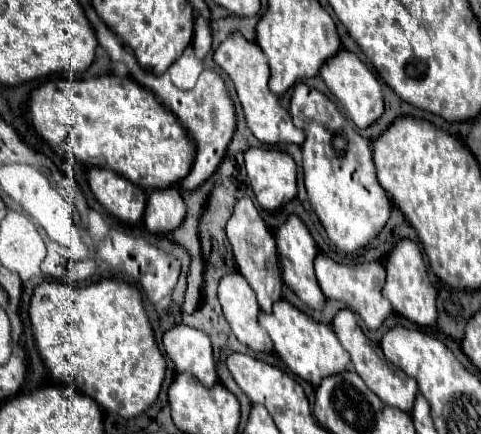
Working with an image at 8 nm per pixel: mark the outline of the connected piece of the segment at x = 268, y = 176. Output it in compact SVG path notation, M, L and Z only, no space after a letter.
M252 147L244 159L254 195L264 211L276 211L296 197L296 163L288 153Z

